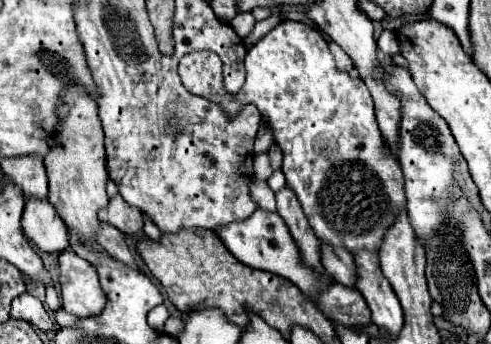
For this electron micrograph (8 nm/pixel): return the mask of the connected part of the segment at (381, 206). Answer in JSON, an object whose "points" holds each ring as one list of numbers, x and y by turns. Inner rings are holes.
{"points":[[283,21,261,41,257,41,245,57,245,71,247,77,243,89,232,96,223,91,221,59,211,51,189,53,179,63,183,85,195,95,203,95,207,99,213,99,215,103,221,103,227,113,237,113,239,107,245,103,257,105,275,137,275,143,283,151,281,169,285,173,287,185,297,195,309,219,309,225,315,231,317,239,321,239,321,243,343,247,351,255,357,255,357,251,361,249,377,255,383,235,405,209,405,181,399,161,387,151,381,139,373,101,365,83,361,83,359,77,355,79,349,73,339,71,325,39,315,29,297,21]]}

